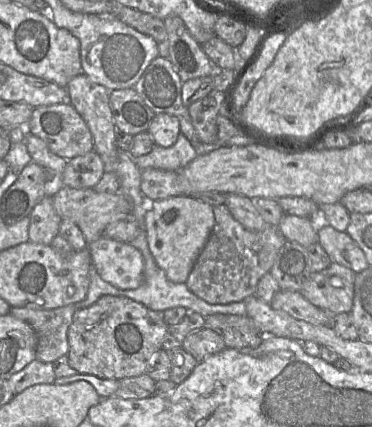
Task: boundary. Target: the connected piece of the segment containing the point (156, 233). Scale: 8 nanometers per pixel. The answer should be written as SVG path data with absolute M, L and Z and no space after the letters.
M190 196L147 202L146 238L156 264L174 283L185 283L215 225L213 207Z

